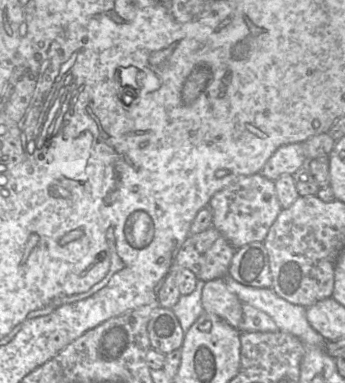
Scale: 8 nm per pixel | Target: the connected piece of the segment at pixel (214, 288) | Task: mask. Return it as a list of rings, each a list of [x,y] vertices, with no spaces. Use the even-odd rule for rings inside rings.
[[[217,278],[205,282],[202,290],[204,311],[212,313],[238,329],[243,320],[242,302],[226,285],[224,279]]]

